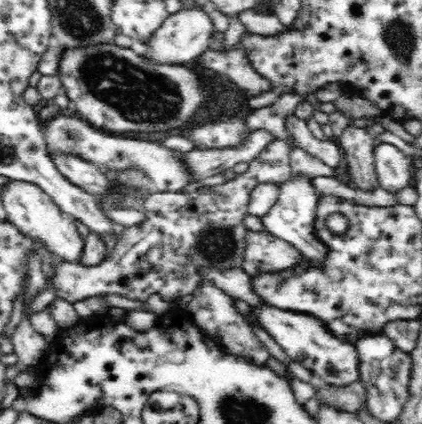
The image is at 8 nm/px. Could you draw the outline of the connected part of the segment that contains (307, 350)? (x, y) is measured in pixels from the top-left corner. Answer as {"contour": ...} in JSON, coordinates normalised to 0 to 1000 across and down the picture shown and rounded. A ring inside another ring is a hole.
{"contour":[[[623,715],[614,724],[595,724],[590,757],[595,767],[614,767],[618,776],[628,776],[628,785],[637,785],[652,809],[666,814],[690,851],[732,870],[744,884],[761,889],[770,903],[806,910],[848,899],[851,835],[844,818],[789,797],[789,790],[765,769],[765,759],[751,750],[718,736],[661,729]]]}

